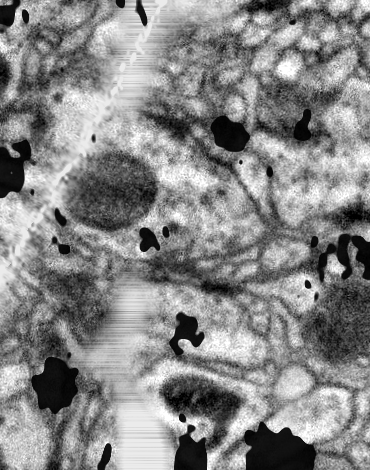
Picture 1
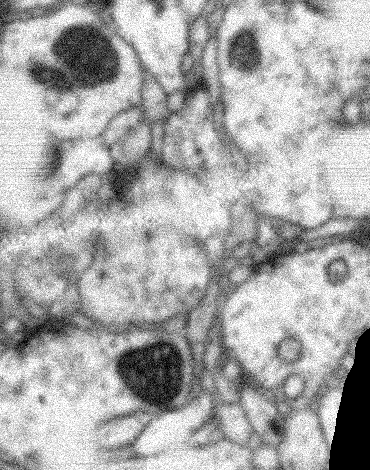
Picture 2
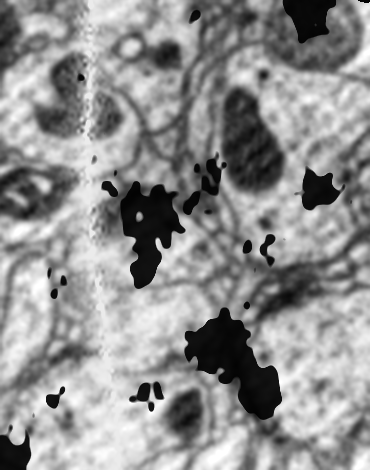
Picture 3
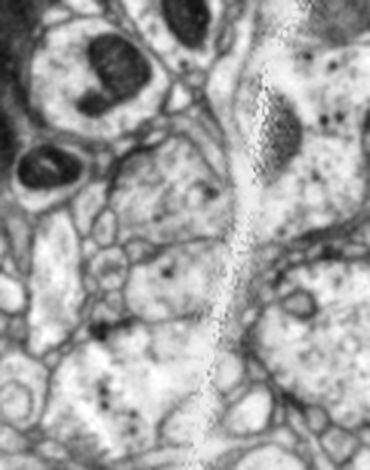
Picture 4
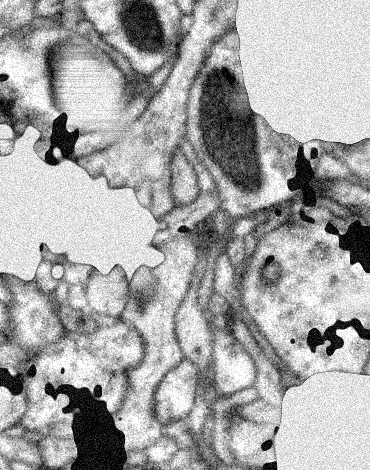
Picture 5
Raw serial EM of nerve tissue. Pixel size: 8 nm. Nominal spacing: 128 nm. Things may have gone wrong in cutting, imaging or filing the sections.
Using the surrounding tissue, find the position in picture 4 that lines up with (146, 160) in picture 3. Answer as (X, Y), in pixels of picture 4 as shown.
(166, 111)

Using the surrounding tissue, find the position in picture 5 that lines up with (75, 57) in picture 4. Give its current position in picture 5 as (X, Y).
(20, 58)

